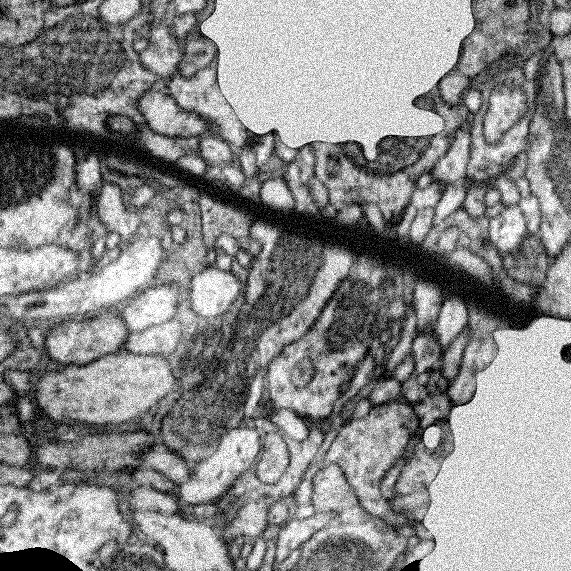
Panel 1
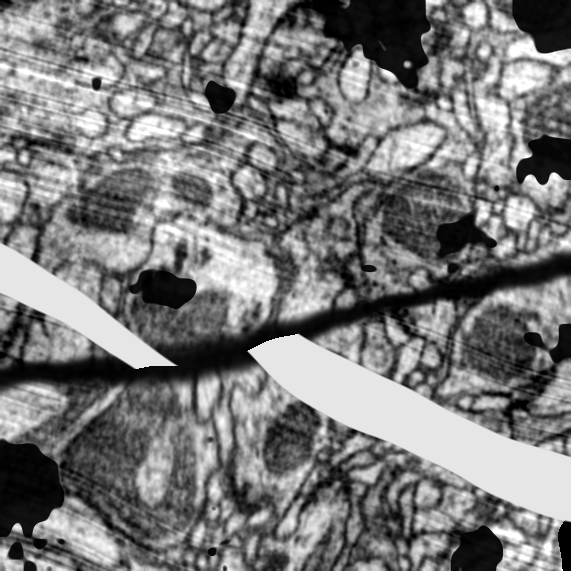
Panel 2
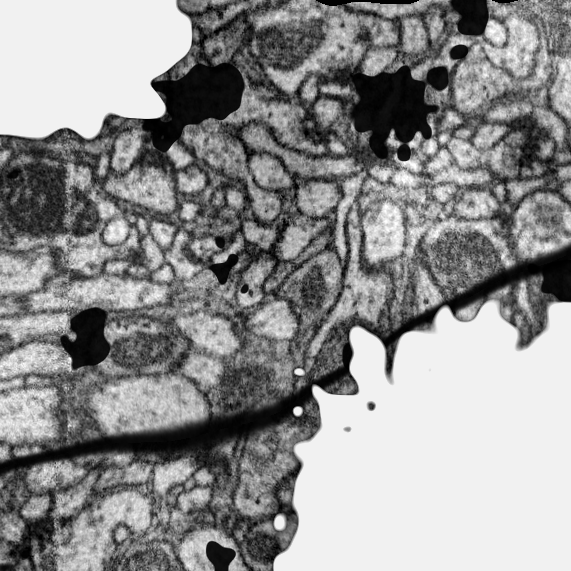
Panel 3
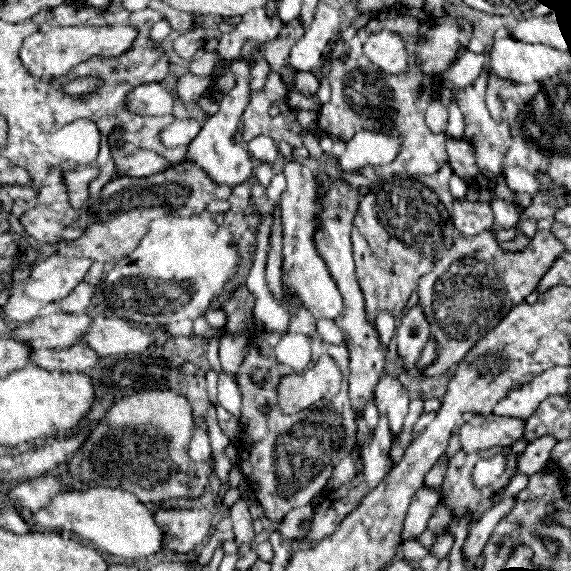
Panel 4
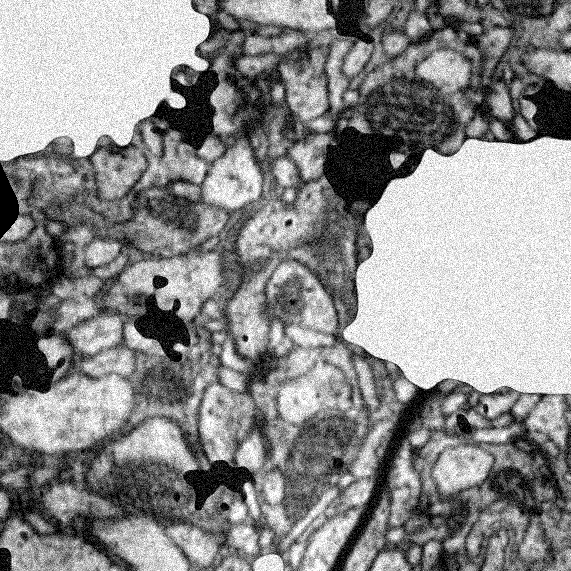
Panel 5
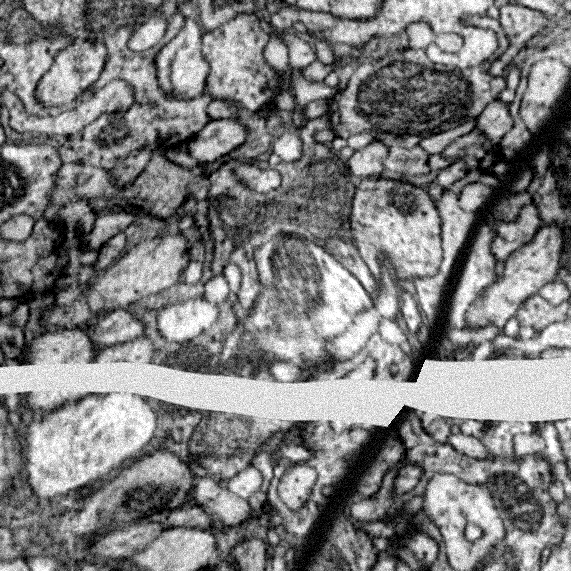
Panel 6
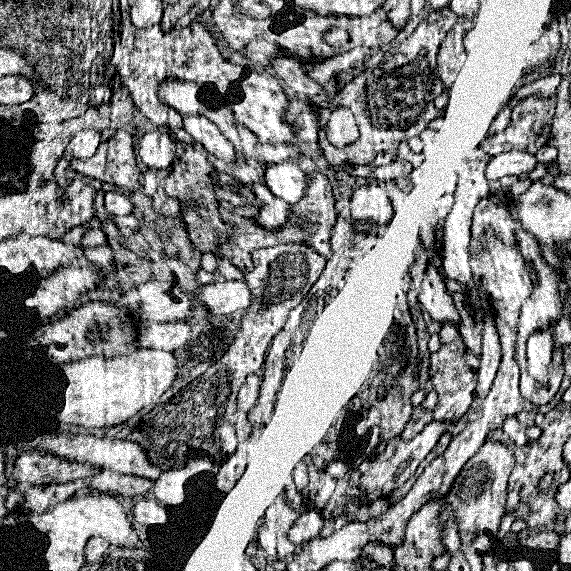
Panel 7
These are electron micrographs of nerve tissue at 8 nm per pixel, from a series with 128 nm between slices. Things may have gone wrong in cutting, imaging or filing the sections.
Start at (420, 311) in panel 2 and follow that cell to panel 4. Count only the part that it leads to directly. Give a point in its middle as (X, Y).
(427, 356)

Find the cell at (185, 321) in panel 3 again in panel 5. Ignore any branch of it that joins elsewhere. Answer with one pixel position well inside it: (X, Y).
(105, 331)

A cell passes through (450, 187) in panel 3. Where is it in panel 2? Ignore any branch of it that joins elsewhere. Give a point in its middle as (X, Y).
(495, 230)

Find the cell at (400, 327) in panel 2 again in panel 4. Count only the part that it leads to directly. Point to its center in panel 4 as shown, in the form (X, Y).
(390, 396)

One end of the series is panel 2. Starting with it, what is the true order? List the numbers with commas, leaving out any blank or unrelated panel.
2, 4, 5, 6, 1, 7, 3

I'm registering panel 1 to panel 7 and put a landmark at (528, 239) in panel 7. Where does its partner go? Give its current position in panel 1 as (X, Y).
(497, 270)

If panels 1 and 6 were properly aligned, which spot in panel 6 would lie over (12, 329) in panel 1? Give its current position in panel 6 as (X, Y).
(4, 336)

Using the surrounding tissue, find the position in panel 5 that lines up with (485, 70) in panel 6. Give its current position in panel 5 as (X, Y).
(480, 86)

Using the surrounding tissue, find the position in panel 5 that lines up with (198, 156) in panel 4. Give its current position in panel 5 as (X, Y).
(215, 180)

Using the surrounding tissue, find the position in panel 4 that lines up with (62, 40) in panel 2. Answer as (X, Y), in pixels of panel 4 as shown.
(31, 61)

